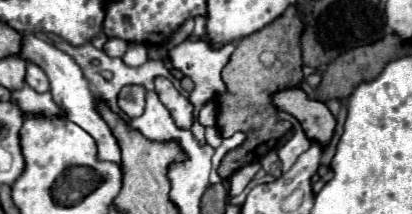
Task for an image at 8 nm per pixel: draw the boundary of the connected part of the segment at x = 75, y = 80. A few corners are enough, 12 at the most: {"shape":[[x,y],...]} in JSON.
{"shape":[[26,35],[20,55],[50,79],[64,115],[94,137],[98,161],[120,147],[76,61]]}

